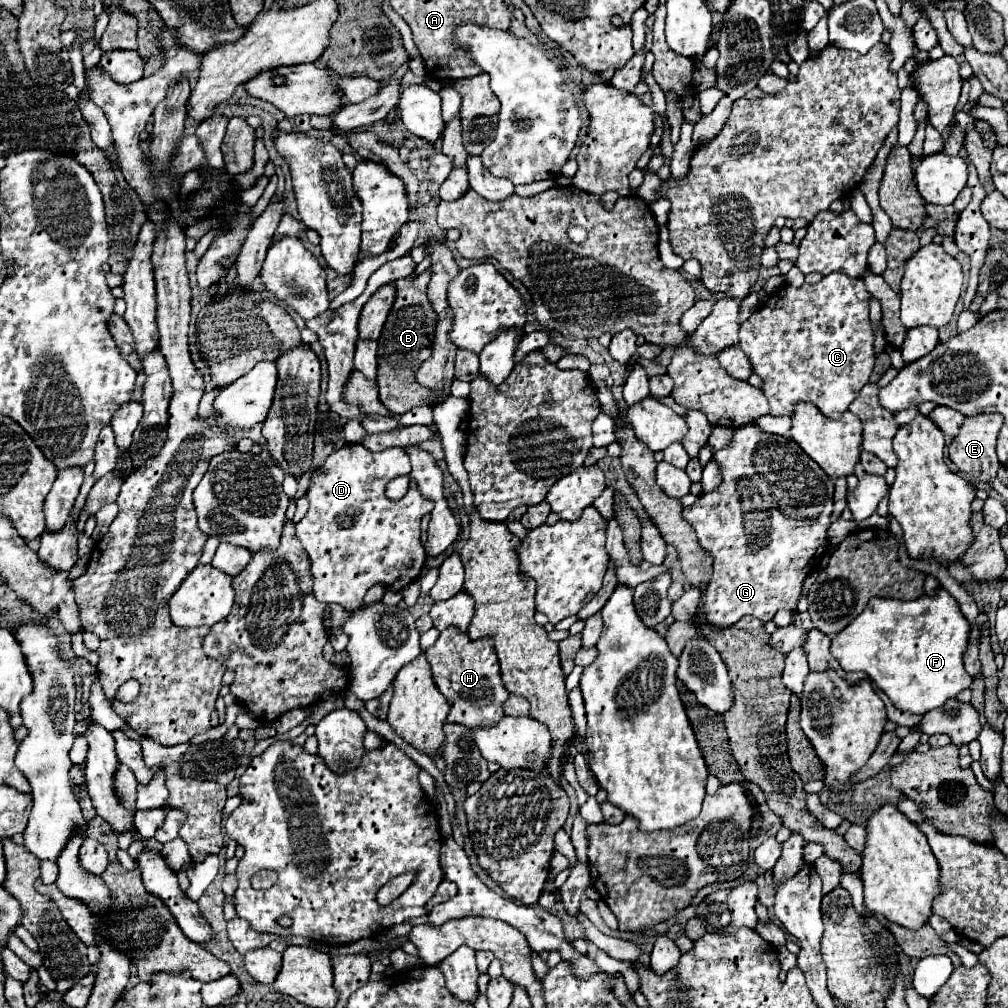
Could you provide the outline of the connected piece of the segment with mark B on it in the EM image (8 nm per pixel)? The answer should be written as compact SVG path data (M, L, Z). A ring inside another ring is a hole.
M425 271L419 277L407 277L395 281L395 285L399 287L399 295L379 337L379 351L377 351L379 395L383 405L393 415L403 415L409 409L427 403L427 399L435 395L435 391L427 391L425 387L419 387L419 383L415 383L415 371L425 361L425 357L431 355L431 343L435 337L435 323L437 323L437 315L425 293L427 283L429 283L429 271Z

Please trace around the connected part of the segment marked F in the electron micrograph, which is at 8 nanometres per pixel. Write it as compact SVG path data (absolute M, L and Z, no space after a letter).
M939 589L935 597L925 595L917 601L895 601L895 599L869 599L861 615L857 615L841 633L831 641L831 655L839 661L843 671L865 671L877 687L893 701L899 711L927 713L943 707L943 703L973 683L973 677L963 667L963 651L969 641L969 621L963 617L957 601Z

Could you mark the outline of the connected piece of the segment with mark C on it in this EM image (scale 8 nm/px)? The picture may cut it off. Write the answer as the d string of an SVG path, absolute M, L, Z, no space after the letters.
M831 273L815 285L783 285L741 325L739 347L749 355L753 371L763 379L763 393L771 405L771 415L791 415L797 401L811 401L829 419L841 419L855 395L867 385L873 373L873 327L869 321L869 291L863 279Z

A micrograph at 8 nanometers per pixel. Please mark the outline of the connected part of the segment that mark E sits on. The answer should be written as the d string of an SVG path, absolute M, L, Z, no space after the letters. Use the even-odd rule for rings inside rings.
M983 413L983 415L975 415L975 417L965 417L959 435L953 439L951 447L949 447L949 459L955 463L955 467L961 473L967 473L973 481L989 481L997 475L997 469L1001 467L997 453L995 453L995 445L997 445L997 435L1003 427L1003 417L999 413Z

